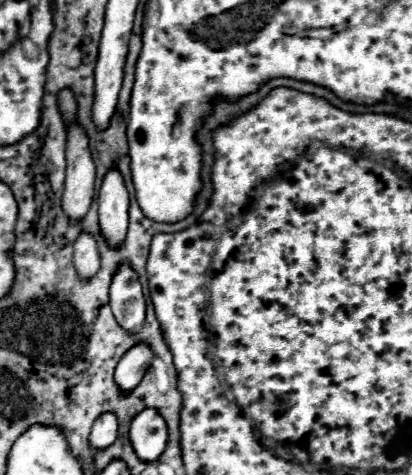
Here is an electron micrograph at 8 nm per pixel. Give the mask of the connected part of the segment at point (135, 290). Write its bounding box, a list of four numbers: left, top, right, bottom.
[110,266,146,334]

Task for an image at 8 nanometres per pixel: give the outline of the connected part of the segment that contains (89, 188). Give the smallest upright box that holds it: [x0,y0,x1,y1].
[58,88,96,224]

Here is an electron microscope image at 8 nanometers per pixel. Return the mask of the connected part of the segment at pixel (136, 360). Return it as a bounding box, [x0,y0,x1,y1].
[114,344,152,396]

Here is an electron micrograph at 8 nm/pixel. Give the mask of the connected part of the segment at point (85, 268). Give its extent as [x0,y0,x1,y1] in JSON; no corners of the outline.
[72,232,100,282]

